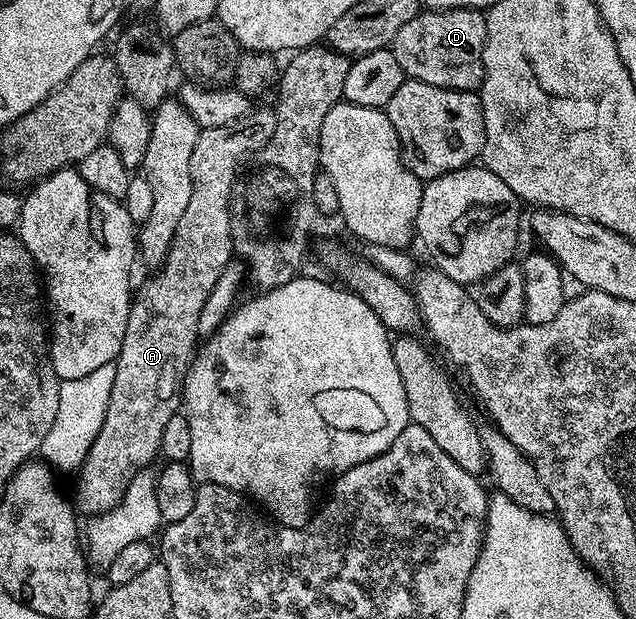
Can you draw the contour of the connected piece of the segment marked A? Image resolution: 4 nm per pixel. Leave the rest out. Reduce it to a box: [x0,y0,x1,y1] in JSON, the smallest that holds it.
[73,108,278,515]

